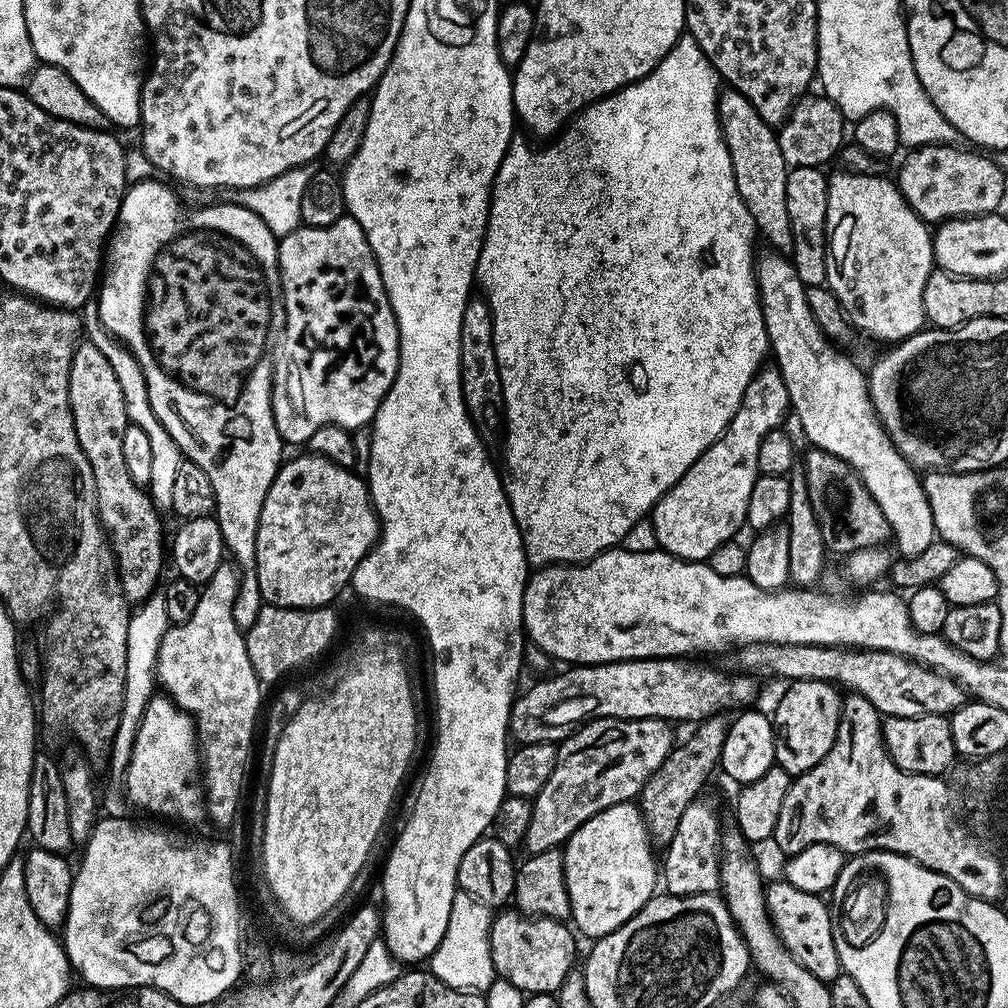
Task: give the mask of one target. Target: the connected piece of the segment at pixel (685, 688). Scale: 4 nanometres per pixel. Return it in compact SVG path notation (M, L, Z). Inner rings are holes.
M684 658L662 660L619 660L609 664L582 664L568 666L549 680L540 680L533 688L519 693L512 701L512 713L508 730L517 745L537 744L538 742L559 742L571 736L581 724L602 718L619 720L692 720L699 722L711 716L728 714L731 708L744 710L756 700L757 677L743 671L723 672L720 668L707 668L704 664L687 664Z

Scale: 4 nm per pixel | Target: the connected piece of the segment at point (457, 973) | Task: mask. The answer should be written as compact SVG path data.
M457 891L450 906L450 922L446 922L446 934L430 958L430 971L442 983L451 988L463 988L481 994L497 980L496 967L490 954L490 930L493 909L482 902L470 898L470 894Z

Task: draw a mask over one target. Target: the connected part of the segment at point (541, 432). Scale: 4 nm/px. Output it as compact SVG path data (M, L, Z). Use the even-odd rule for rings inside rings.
M681 35L674 47L665 54L660 65L653 72L648 76L644 76L641 80L634 81L633 84L626 85L618 92L612 92L600 100L595 100L587 108L576 113L567 127L555 139L545 143L548 144L545 148L531 148L526 141L520 140L520 138L513 139L502 158L500 168L496 172L496 180L492 183L492 194L488 201L488 225L484 231L484 241L480 247L480 257L476 263L475 279L478 281L479 291L480 288L484 291L481 293L483 299L487 300L492 315L492 325L494 326L492 337L494 338L494 350L498 358L500 377L502 378L502 394L504 395L506 436L508 432L508 440L512 443L508 448L508 453L504 456L504 464L508 467L509 472L509 476L506 476L506 491L512 513L520 527L524 552L528 556L529 565L567 566L569 564L583 564L593 560L600 553L617 547L619 544L632 553L655 551L658 546L657 534L651 519L645 517L656 507L656 503L679 482L682 474L686 474L686 470L690 470L690 466L694 466L696 459L724 433L726 426L734 418L734 414L746 394L746 388L750 386L750 382L765 363L764 355L766 357L769 355L768 331L766 330L764 315L760 309L760 290L756 286L756 261L754 251L752 252L752 247L755 246L756 240L758 241L758 233L756 223L752 221L750 210L746 210L746 206L738 194L730 154L720 129L716 101L721 91L722 81L720 75L716 73L716 67L712 65L710 58L706 58L702 46L698 46L698 42L692 36Z

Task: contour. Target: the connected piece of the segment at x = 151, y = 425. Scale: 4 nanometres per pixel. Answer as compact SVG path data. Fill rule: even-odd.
M107 334L95 337L94 343L98 346L98 350L102 350L102 354L106 354L110 366L114 366L114 374L118 374L118 386L122 386L122 398L126 398L126 414L131 427L141 428L144 431L144 436L150 440L150 451L154 458L150 470L150 482L146 488L151 495L152 503L160 510L171 509L174 498L174 481L178 475L178 466L182 459L180 447L174 442L174 438L170 438L170 434L166 434L166 430L158 422L154 410L150 406L146 380L136 359L132 357L132 353L123 344Z

